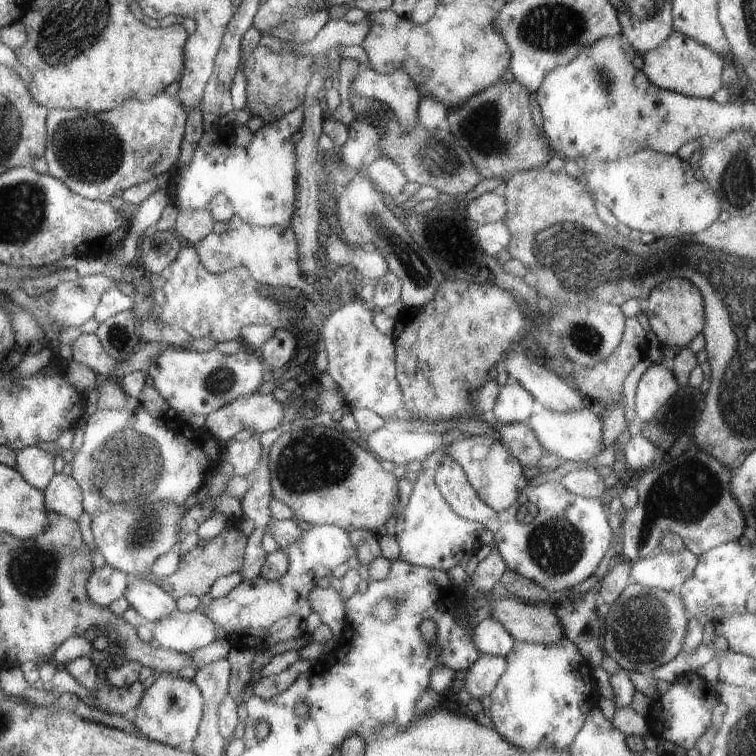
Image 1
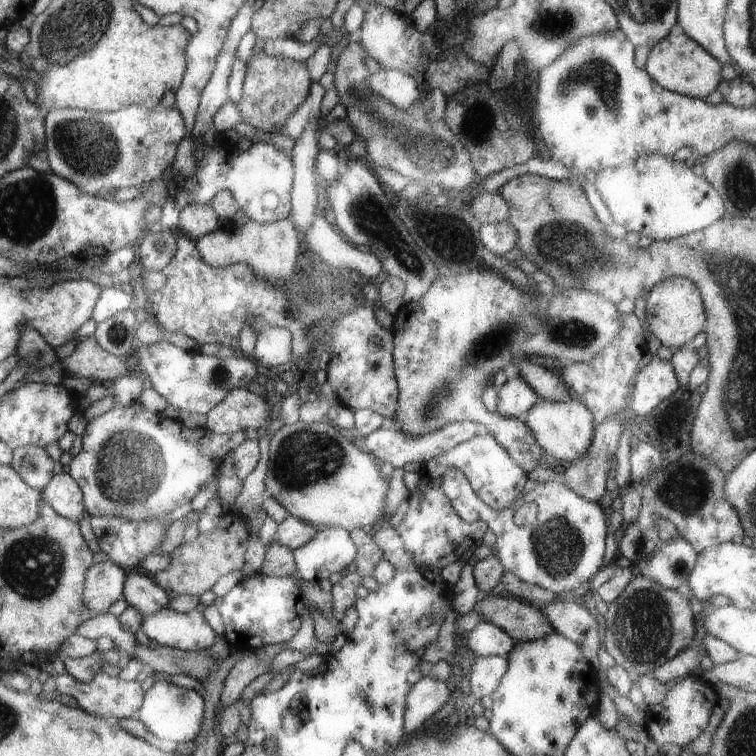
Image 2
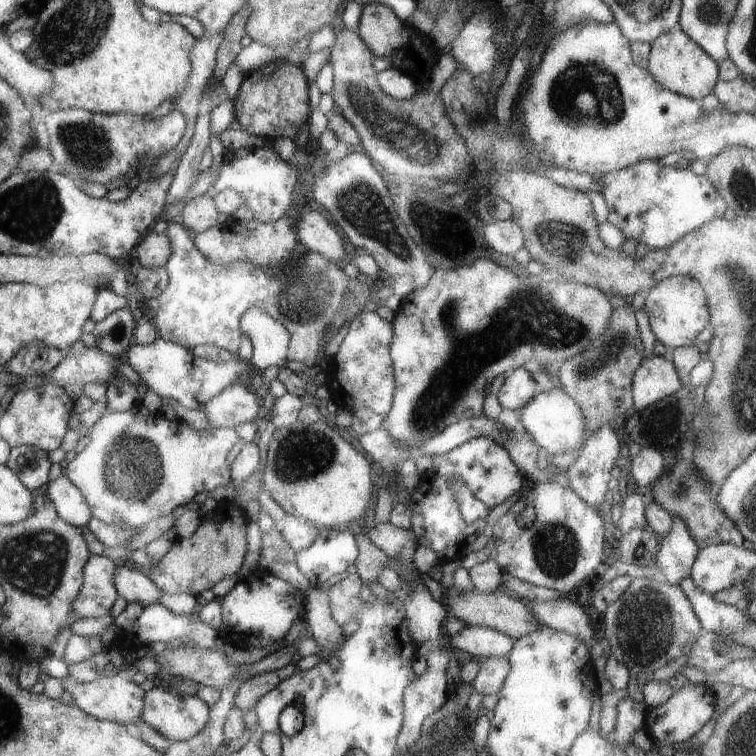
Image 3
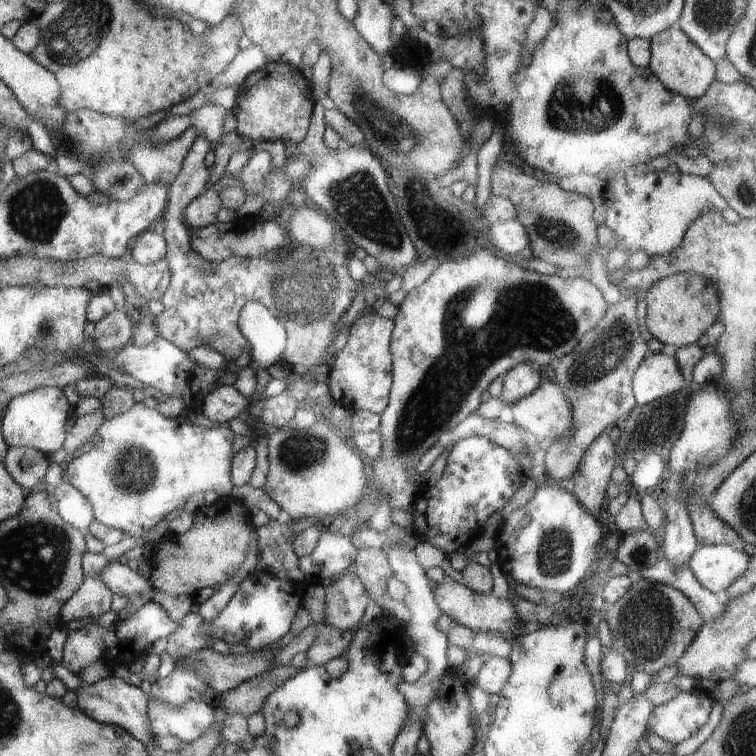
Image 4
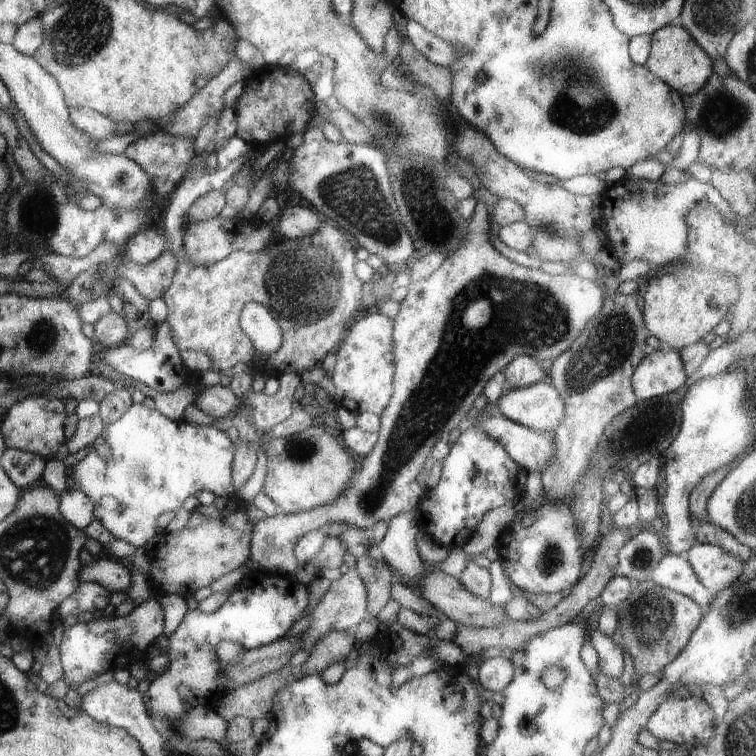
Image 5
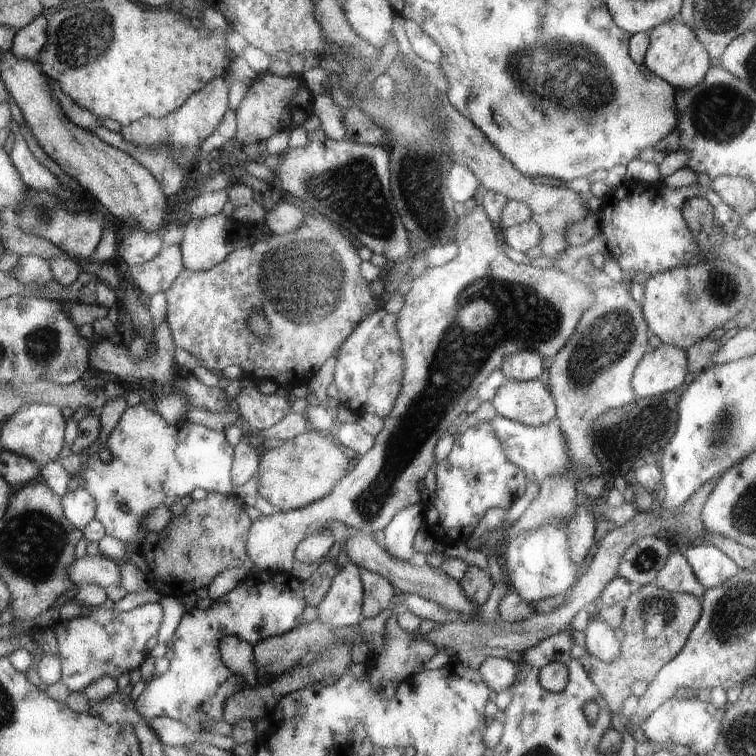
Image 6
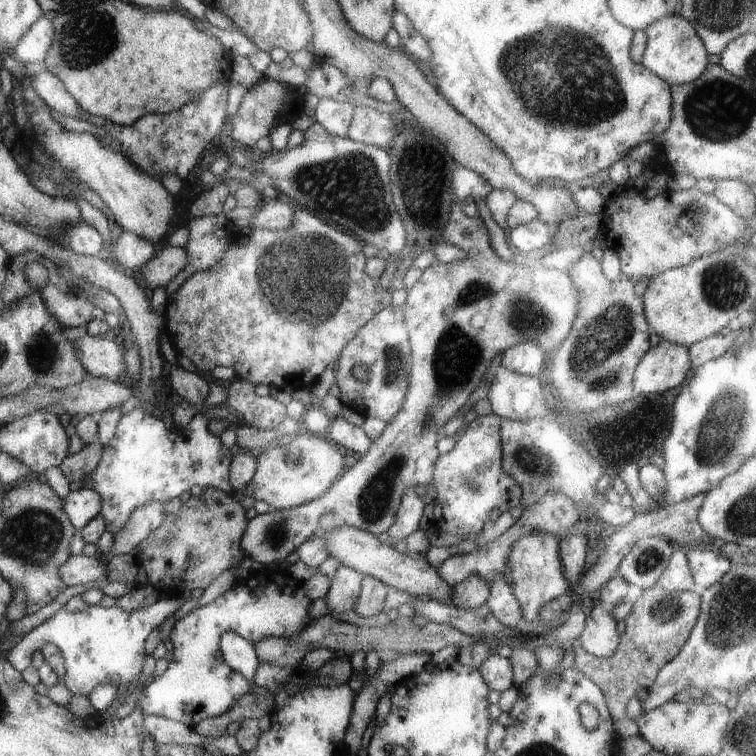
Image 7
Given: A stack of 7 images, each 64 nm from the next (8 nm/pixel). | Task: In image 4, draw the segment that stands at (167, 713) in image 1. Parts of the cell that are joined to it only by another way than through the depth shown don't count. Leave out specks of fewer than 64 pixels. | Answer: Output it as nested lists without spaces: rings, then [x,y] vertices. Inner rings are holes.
[[[156,699],[147,700],[147,718],[149,718],[149,732],[159,734],[167,732],[183,742],[191,742],[199,738],[216,724],[215,705],[203,701],[187,701],[185,706],[173,710],[161,704],[155,704]]]

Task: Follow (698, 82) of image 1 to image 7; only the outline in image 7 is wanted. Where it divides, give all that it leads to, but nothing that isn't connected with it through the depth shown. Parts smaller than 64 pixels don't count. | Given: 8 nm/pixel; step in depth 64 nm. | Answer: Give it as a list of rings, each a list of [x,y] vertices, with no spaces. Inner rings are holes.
[[[675,13],[661,16],[650,22],[641,32],[645,35],[646,43],[640,63],[668,85],[689,82],[697,78],[707,66],[707,51],[693,25],[682,16]]]

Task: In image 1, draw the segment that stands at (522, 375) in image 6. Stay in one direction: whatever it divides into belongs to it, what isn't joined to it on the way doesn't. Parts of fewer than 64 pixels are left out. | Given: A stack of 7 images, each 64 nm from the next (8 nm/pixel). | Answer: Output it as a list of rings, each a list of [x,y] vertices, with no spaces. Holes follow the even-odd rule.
[[[511,380],[498,390],[496,403],[490,408],[487,417],[495,425],[525,423],[531,412],[534,398],[519,383]]]

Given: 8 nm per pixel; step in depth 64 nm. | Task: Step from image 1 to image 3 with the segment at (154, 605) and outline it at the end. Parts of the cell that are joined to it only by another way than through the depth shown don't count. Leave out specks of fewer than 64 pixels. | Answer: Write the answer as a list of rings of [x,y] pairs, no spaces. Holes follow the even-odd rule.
[[[122,563],[117,564],[114,587],[118,597],[123,598],[127,603],[135,601],[143,609],[158,603],[160,597],[160,590],[153,584],[147,573],[131,570]]]

